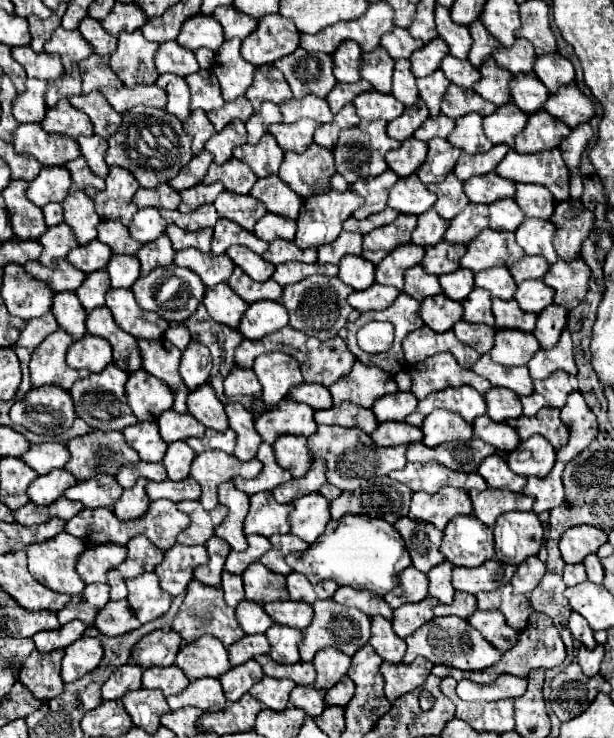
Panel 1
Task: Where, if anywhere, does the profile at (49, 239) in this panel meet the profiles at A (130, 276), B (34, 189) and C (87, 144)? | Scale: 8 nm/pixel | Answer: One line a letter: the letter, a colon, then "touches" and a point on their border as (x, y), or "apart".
A: apart
B: apart
C: apart

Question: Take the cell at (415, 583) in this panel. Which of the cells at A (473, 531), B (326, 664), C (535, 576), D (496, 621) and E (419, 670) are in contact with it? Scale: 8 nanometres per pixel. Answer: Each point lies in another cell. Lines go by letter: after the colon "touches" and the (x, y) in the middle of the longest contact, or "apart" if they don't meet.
A: apart
B: apart
C: apart
D: apart
E: apart

